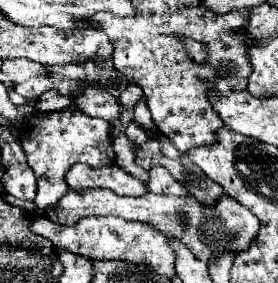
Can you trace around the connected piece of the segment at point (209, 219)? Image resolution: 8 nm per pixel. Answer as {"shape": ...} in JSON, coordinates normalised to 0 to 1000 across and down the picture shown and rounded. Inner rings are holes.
{"shape":[[[342,664],[313,678],[248,671],[212,707],[212,735],[169,749],[169,770],[227,799],[255,799],[291,770],[320,770],[320,763],[342,763],[342,770],[428,763],[471,784],[536,792],[558,813],[572,813],[594,841],[658,855],[701,898],[701,912],[730,926],[752,926],[759,912],[781,912],[824,890],[860,898],[874,883],[896,883],[896,869],[910,862],[932,820],[932,777],[874,721],[860,721],[845,700],[817,686],[788,700],[766,728],[730,728],[694,693],[637,700],[637,693],[565,693],[536,678],[507,700],[457,700],[457,693],[421,693],[385,664]]]}

